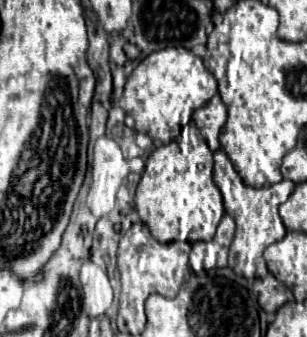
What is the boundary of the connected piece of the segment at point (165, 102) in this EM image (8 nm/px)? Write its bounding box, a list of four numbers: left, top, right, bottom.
[120,47,218,145]

